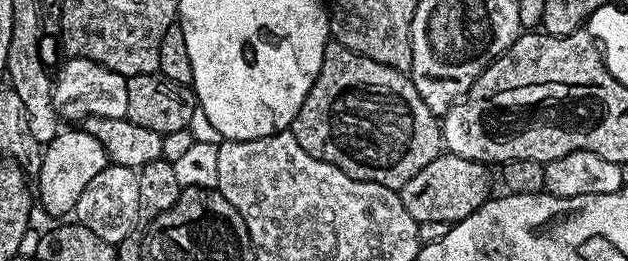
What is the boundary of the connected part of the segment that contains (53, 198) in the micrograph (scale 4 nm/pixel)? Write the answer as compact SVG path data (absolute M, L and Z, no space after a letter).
M62 129L52 142L45 144L38 165L37 202L38 199L42 202L42 207L48 214L66 217L73 212L76 201L80 201L80 193L88 189L92 177L96 177L96 173L107 167L108 158L104 145L100 145L100 141L96 141L96 137L92 137L87 131Z

